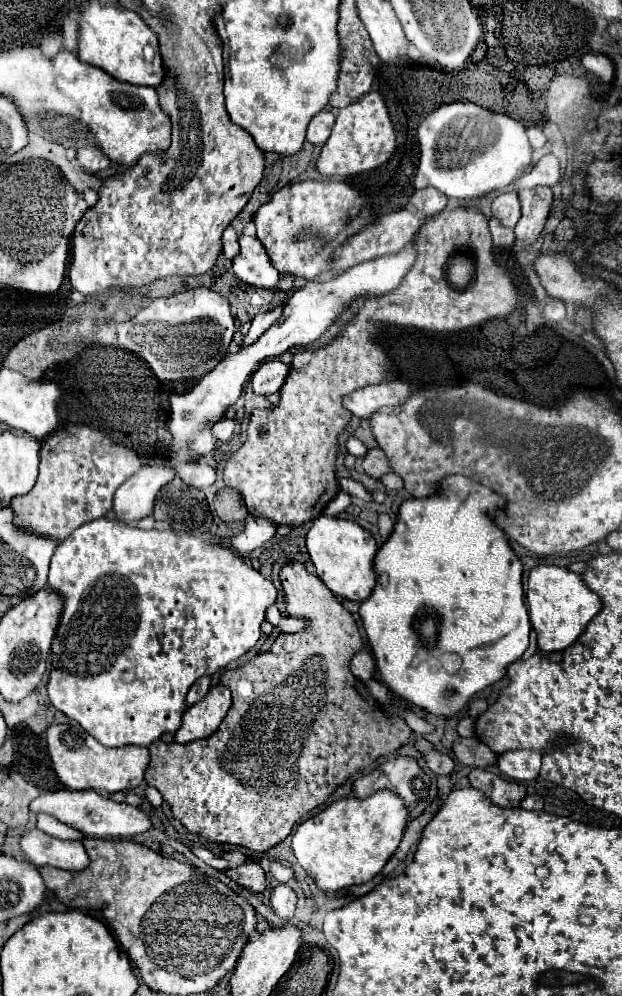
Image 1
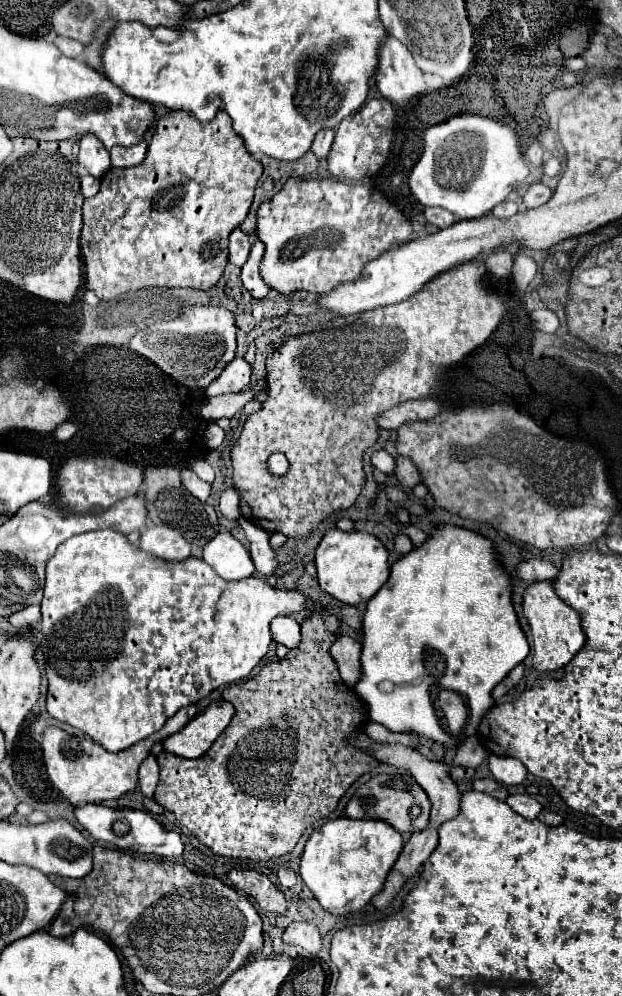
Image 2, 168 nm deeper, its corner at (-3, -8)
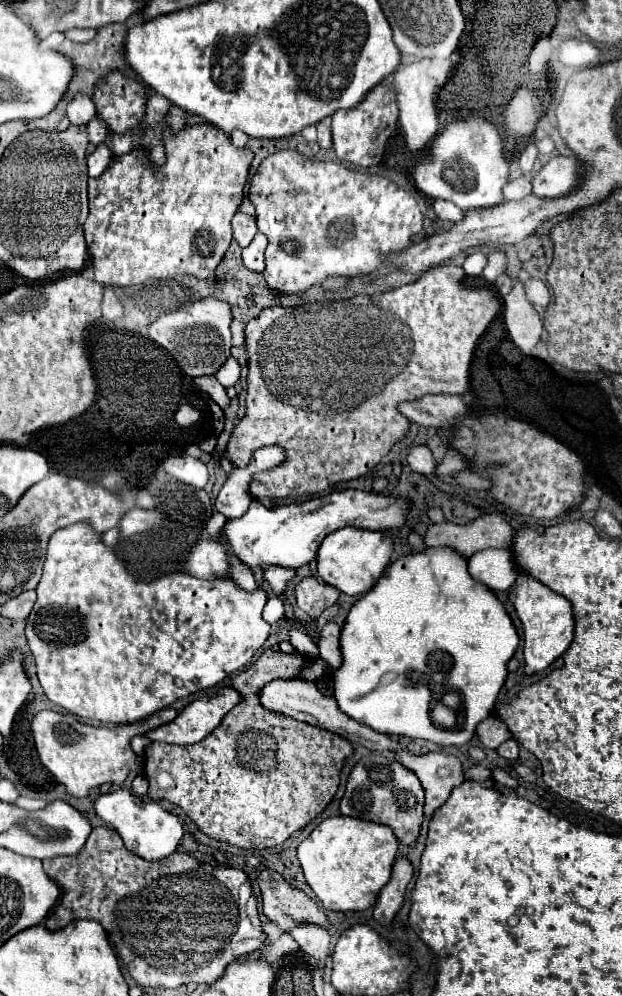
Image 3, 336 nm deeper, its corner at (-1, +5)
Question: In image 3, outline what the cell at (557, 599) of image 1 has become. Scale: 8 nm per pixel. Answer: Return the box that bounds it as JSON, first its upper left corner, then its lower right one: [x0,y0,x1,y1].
[509,573,575,675]

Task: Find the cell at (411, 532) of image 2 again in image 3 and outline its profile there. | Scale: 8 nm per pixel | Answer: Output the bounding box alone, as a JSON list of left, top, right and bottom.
[425,513,513,557]

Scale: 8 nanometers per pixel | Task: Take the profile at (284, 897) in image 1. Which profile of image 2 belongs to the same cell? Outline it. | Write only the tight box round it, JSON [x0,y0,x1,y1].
[283,922,323,954]

